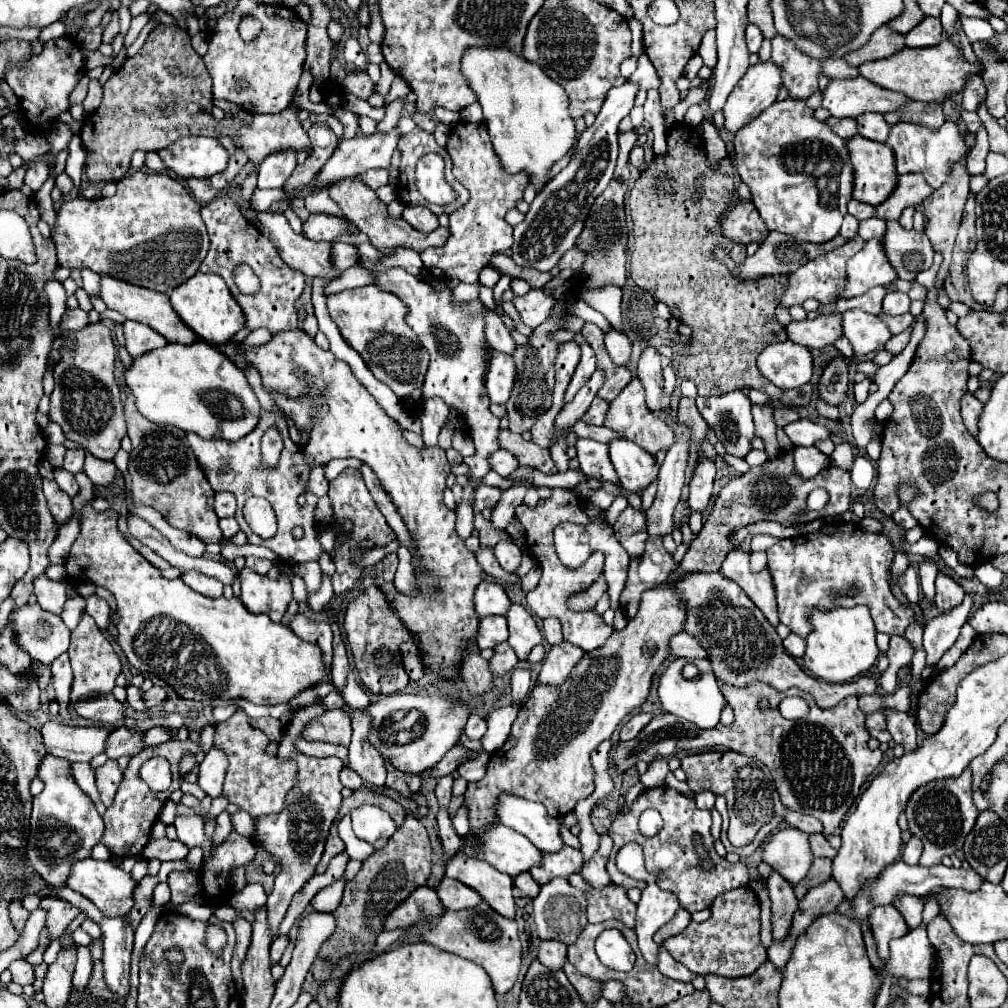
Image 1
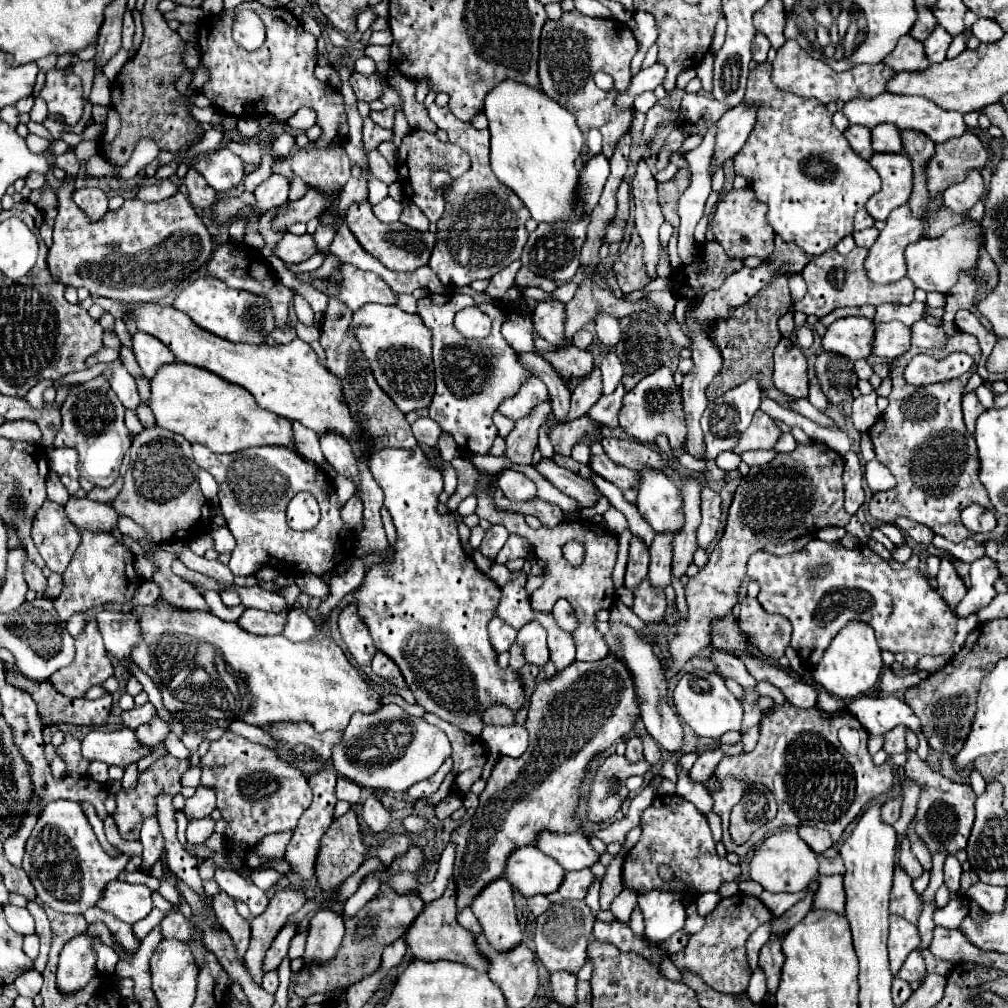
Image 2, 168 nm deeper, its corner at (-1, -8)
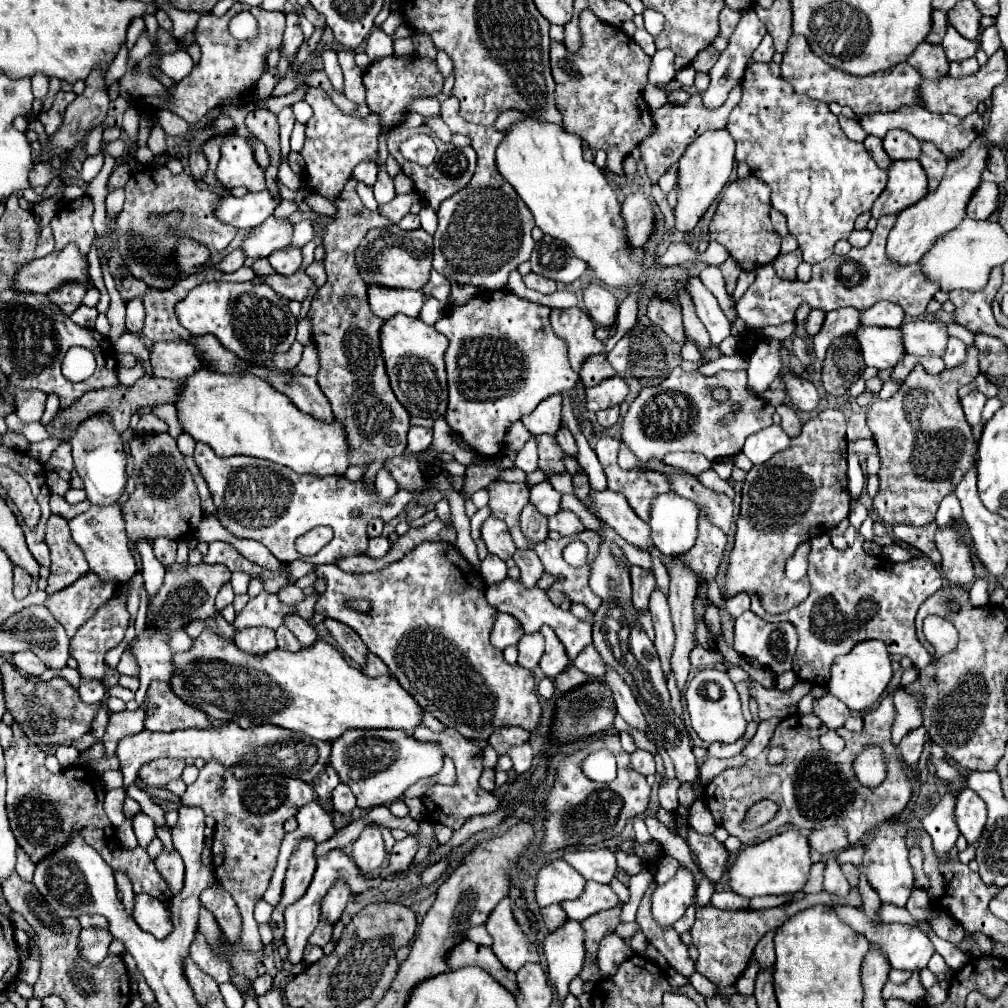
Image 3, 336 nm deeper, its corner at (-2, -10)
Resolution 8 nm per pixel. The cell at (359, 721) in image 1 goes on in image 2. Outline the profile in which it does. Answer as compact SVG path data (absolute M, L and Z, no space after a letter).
M369 794L363 804L363 822L369 832L379 834L389 828L389 812L387 808L375 798L375 794Z

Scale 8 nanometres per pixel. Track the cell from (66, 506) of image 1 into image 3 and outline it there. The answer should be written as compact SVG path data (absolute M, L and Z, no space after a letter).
M56 514L50 516L46 526L46 544L52 554L52 574L46 586L48 594L54 594L74 584L74 580L90 572L84 552L72 540L68 522L62 516L56 516Z

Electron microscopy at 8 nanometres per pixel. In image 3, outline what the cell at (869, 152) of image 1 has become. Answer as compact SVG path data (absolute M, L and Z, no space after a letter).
M918 160L892 162L888 168L888 184L872 206L872 216L878 220L886 214L898 214L916 204L928 194L928 178Z

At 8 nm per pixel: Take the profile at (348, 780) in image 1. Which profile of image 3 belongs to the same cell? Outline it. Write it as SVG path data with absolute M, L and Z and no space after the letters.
M338 784L336 790L332 792L332 806L340 814L348 814L356 808L356 796L348 788L348 784Z

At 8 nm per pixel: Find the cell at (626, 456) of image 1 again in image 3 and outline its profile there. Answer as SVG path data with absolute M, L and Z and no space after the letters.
M674 492L660 494L652 500L650 528L654 546L664 556L686 554L698 536L698 508Z

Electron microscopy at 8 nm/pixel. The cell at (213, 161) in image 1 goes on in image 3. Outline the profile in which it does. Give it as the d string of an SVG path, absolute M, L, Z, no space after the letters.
M236 134L224 138L224 154L220 156L216 176L226 188L244 186L248 192L260 192L266 186L264 170L254 158L252 144Z

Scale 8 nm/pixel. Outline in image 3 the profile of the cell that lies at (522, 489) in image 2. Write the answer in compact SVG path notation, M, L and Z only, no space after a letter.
M548 480L536 484L530 488L530 502L544 514L544 516L554 516L562 510L560 506L560 492L552 488Z

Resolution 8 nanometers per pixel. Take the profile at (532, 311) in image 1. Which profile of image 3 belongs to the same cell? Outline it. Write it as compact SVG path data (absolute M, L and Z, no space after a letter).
M580 308L552 310L552 330L556 336L566 340L568 358L574 372L580 372L584 360L594 354L604 354L604 344L594 336L596 324Z

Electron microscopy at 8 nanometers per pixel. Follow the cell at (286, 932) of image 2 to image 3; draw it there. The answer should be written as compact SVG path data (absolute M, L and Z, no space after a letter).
M270 974L258 976L258 978L256 978L256 982L254 982L252 986L254 986L254 990L256 990L256 994L258 994L258 996L264 996L264 994L266 994L266 992L270 992L270 988L272 988L272 976L270 976Z

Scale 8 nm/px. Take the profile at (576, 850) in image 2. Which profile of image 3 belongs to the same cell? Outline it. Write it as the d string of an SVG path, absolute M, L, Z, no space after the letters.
M608 848L572 852L572 854L566 854L564 860L572 864L586 880L594 880L600 884L610 884L618 868L614 852Z

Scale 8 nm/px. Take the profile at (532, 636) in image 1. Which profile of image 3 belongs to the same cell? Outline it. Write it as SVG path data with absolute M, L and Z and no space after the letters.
M544 626L542 634L546 638L546 652L540 660L540 668L544 670L544 674L548 678L554 680L558 674L562 674L572 664L572 660L568 660L568 654L564 652L564 646L560 644L560 640L558 640L556 632L552 632L552 628Z

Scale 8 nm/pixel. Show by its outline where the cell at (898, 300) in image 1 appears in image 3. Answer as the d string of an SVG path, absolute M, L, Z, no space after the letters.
M876 302L872 308L862 310L862 326L880 326L880 328L900 328L904 322L904 310L892 302Z

